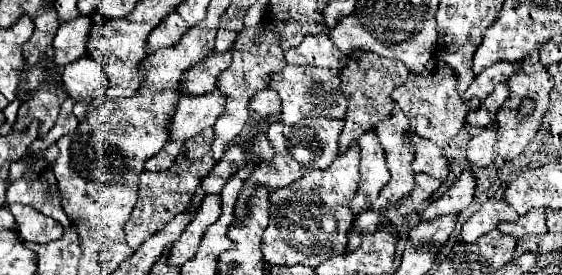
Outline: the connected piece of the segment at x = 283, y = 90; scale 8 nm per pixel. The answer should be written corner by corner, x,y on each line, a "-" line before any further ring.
286,65
282,73
274,73
270,79
270,89
274,89
282,99
282,119
284,125
296,125
304,117
326,117
326,119
344,119
348,101
340,89
340,77
334,71
322,69
322,81
316,83
314,75
306,67

